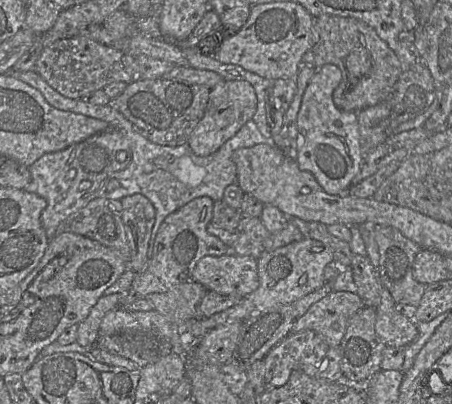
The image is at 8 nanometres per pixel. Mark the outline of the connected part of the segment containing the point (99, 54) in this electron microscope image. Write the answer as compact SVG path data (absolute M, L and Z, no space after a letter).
M82 34L57 40L47 46L40 54L34 71L61 95L72 99L82 99L84 95L114 82L130 84L141 79L139 66L133 56Z

